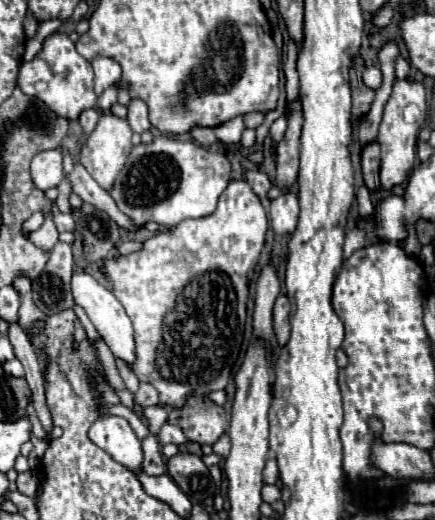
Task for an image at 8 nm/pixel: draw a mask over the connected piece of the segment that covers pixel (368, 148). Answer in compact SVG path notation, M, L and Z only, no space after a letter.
M377 142L365 144L361 152L361 168L363 168L363 180L369 190L379 188L379 162L381 162L381 148Z

